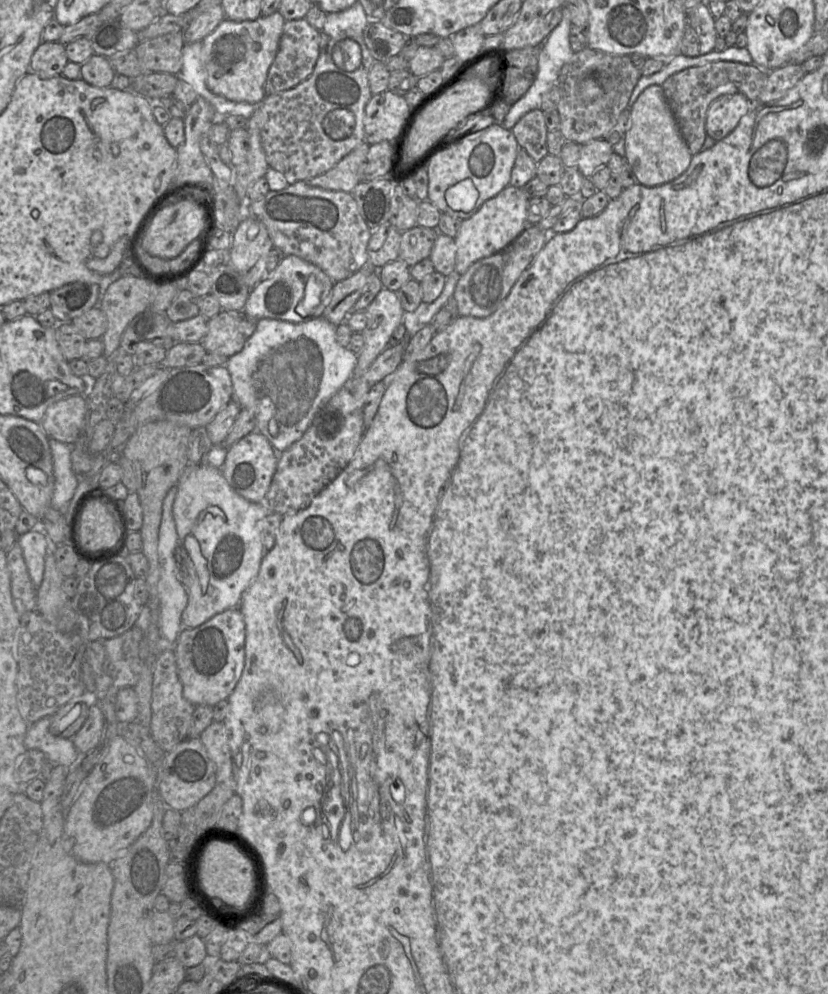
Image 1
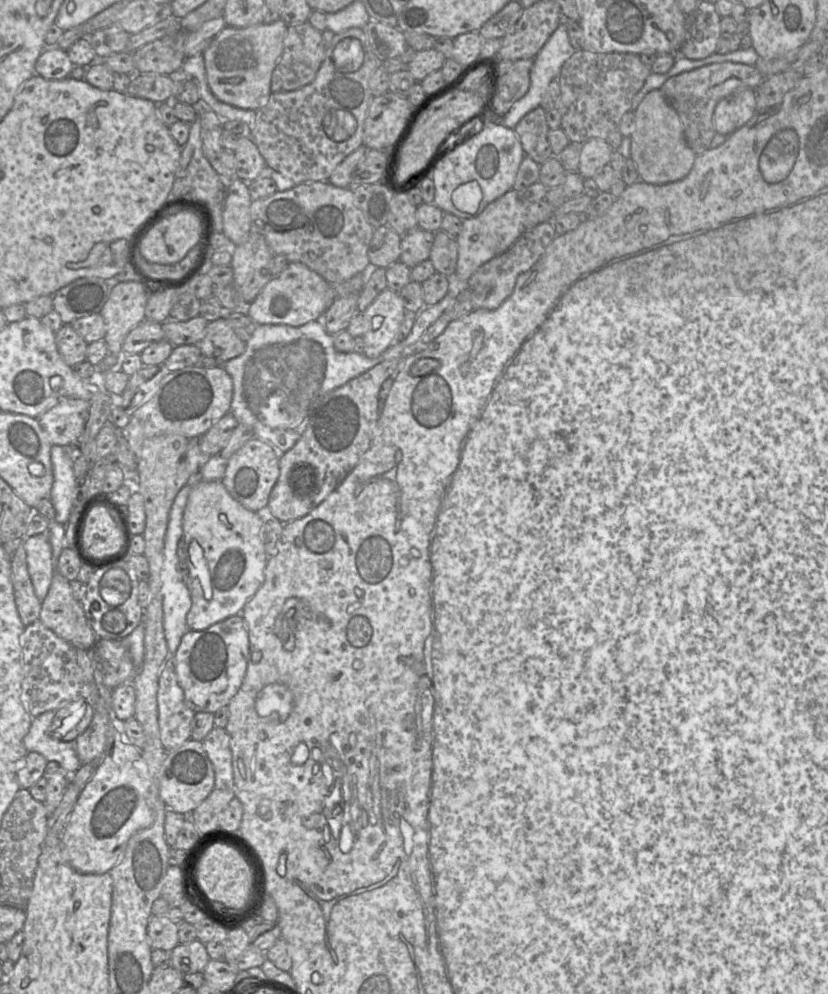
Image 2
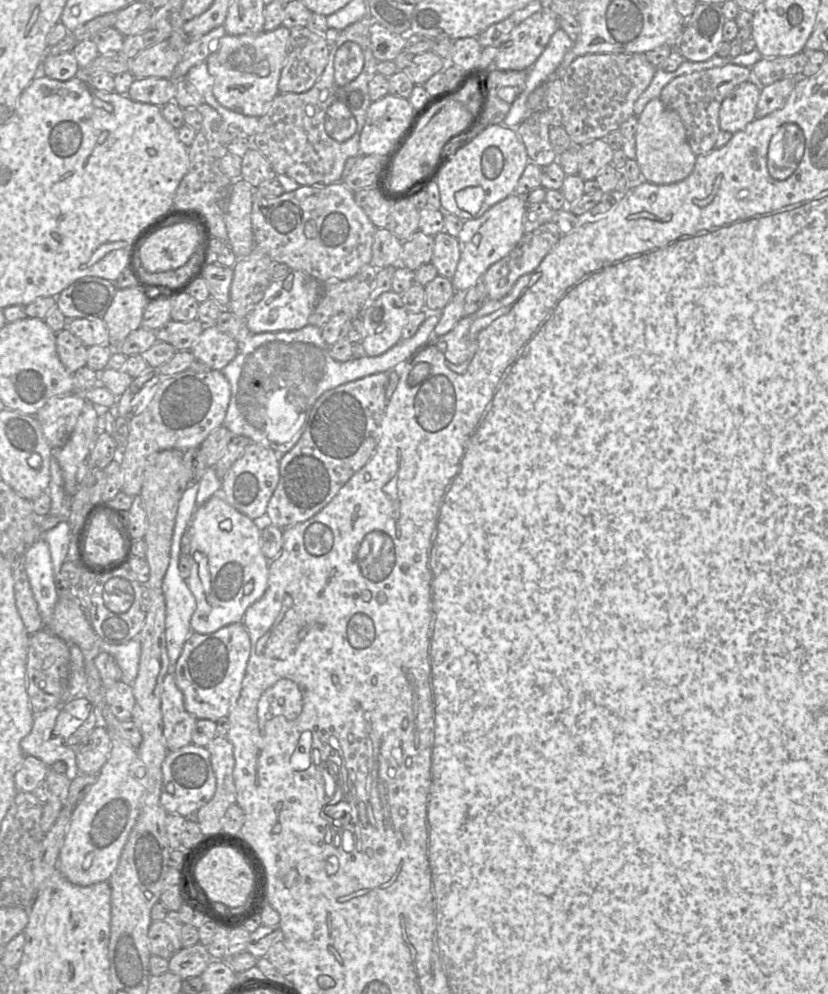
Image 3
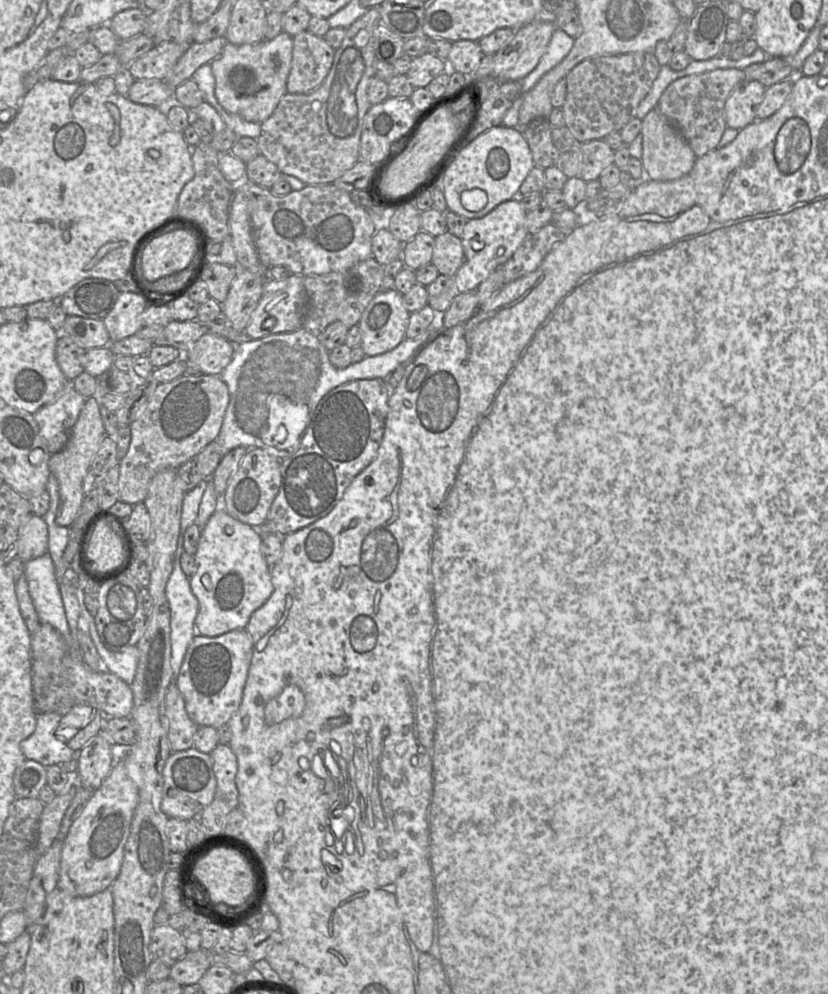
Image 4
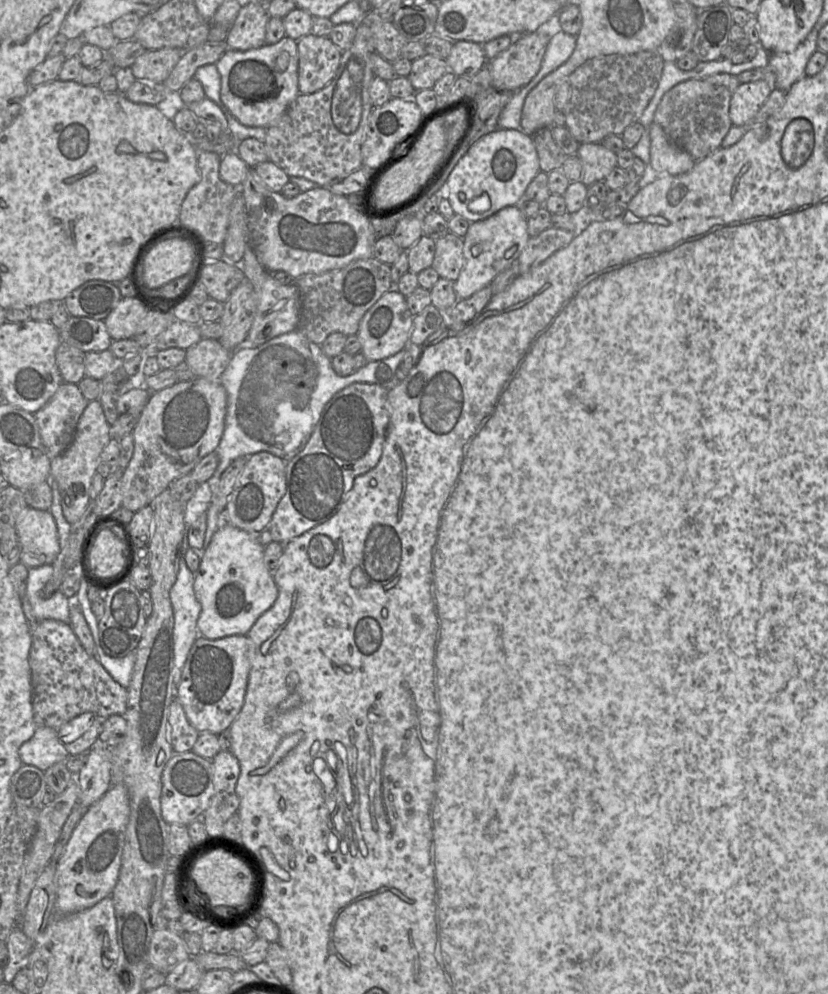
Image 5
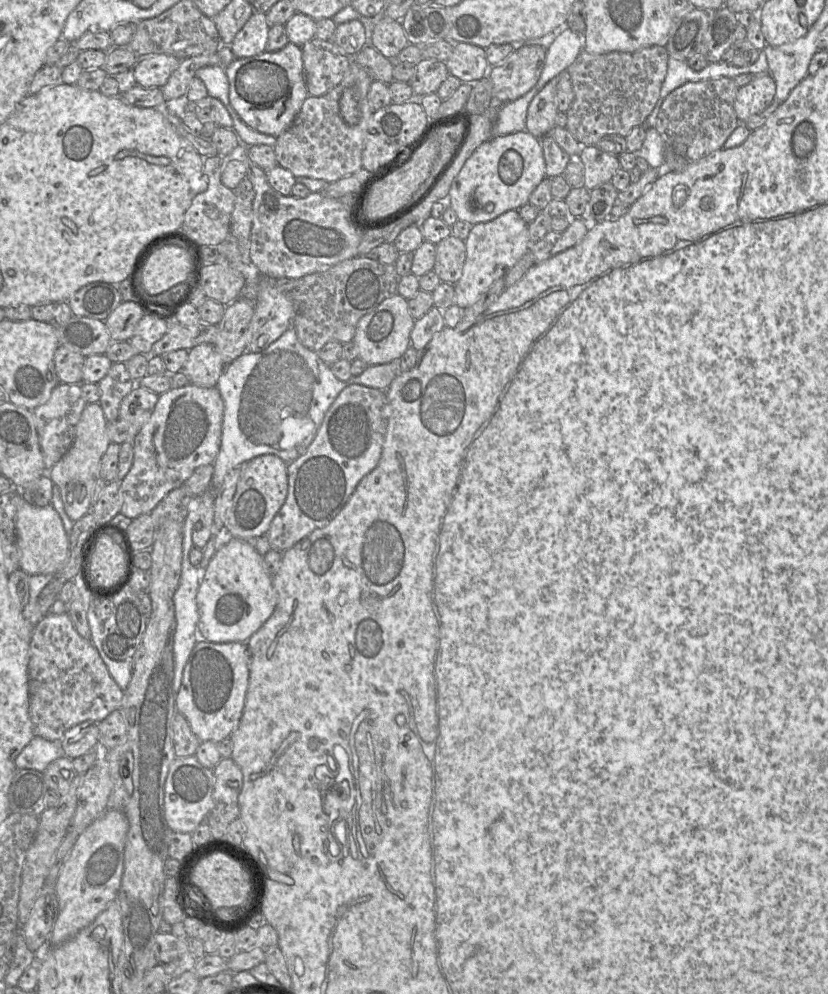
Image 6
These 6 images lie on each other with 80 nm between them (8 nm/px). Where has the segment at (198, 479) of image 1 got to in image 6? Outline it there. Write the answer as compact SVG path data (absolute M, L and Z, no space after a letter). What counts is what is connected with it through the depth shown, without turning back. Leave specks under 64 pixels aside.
M233 537L216 551L209 562L198 589L197 603L200 611L199 628L207 641L247 642L271 617L277 606L273 576L268 573L263 555L248 540Z

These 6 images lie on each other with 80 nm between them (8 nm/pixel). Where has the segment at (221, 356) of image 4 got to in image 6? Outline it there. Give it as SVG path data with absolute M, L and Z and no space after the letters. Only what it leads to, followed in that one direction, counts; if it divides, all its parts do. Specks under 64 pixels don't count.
M203 343L189 350L182 371L192 384L216 387L226 365L213 344Z

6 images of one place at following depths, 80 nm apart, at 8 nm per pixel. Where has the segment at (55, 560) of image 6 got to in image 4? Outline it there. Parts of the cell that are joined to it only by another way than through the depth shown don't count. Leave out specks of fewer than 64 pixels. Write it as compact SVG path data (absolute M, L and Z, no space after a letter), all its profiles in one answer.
M31 515L19 529L18 557L25 562L48 552L48 527L43 517Z

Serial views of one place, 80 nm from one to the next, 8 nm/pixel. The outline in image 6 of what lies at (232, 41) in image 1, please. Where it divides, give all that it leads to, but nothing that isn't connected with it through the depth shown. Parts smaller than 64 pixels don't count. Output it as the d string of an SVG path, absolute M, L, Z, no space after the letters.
M289 42L281 50L236 58L225 67L229 100L241 120L250 128L278 137L293 122L308 96L301 47Z

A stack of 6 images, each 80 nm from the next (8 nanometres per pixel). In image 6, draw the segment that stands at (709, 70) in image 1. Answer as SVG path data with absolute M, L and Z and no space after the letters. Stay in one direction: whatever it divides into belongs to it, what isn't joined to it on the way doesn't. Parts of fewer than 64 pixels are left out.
M734 78L688 82L673 90L663 101L655 128L667 149L689 161L697 161L721 148L739 126L734 102L739 87Z

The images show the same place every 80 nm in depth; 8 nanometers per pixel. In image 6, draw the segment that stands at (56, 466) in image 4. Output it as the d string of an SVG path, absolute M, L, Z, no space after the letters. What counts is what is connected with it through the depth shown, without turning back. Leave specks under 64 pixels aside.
M98 402L87 403L77 424L70 449L47 471L53 485L59 487L64 509L73 521L77 521L91 510L95 484L100 477L101 459L110 443L108 420L101 405Z

